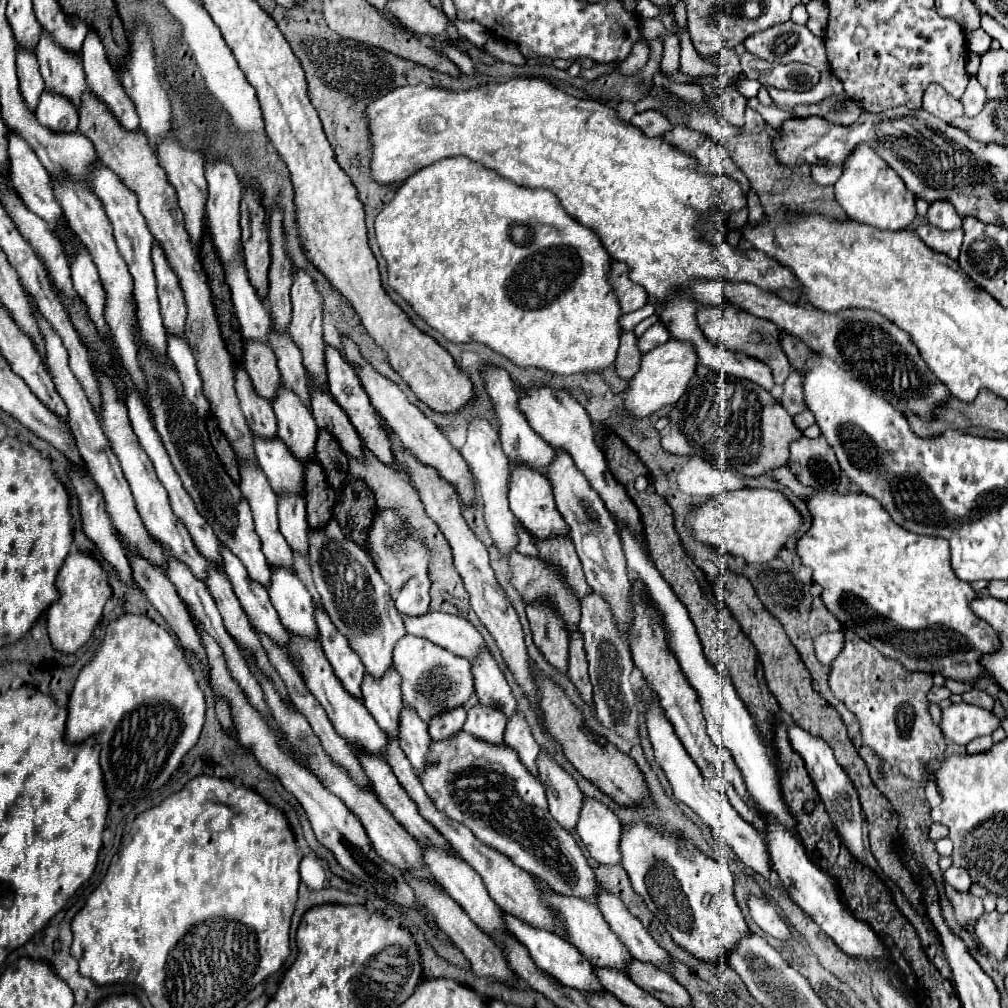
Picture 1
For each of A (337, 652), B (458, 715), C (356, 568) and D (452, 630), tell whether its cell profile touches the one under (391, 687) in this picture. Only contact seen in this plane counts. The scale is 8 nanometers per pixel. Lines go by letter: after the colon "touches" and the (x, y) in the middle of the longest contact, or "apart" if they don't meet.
A: touches (360, 686)
B: apart
C: touches (380, 675)
D: apart

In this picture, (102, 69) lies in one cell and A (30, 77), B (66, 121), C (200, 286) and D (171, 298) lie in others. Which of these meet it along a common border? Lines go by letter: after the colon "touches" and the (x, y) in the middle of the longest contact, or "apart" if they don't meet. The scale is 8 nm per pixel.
A: apart
B: apart
C: touches (111, 111)
D: apart

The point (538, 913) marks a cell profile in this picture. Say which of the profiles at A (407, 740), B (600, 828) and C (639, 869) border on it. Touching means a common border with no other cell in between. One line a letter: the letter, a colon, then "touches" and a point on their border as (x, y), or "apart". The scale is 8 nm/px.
A: touches (405, 755)
B: apart
C: apart

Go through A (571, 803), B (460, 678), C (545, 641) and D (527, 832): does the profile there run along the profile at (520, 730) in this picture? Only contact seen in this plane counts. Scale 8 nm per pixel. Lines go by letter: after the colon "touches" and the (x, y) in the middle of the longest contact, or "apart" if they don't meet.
A: touches (536, 763)
B: apart
C: apart
D: touches (520, 759)

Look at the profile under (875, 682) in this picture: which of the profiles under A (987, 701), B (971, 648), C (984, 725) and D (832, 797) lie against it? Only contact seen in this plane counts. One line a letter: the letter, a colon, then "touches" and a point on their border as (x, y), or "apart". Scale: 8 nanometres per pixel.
A: apart
B: touches (885, 656)
C: touches (942, 733)
D: apart

